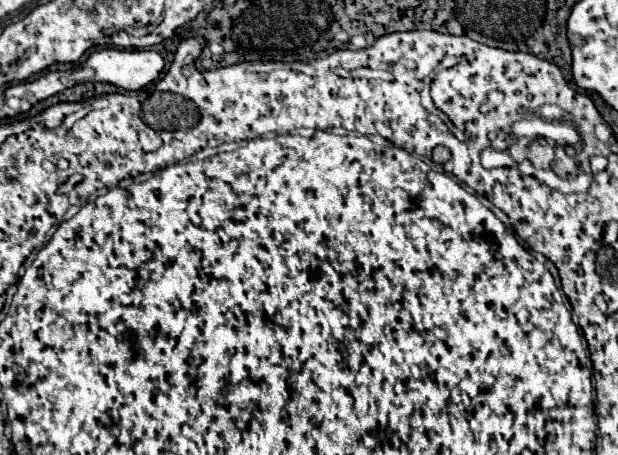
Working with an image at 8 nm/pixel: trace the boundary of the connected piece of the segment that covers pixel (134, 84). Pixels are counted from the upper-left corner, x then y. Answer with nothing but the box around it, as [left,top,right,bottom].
[83,48,165,90]

